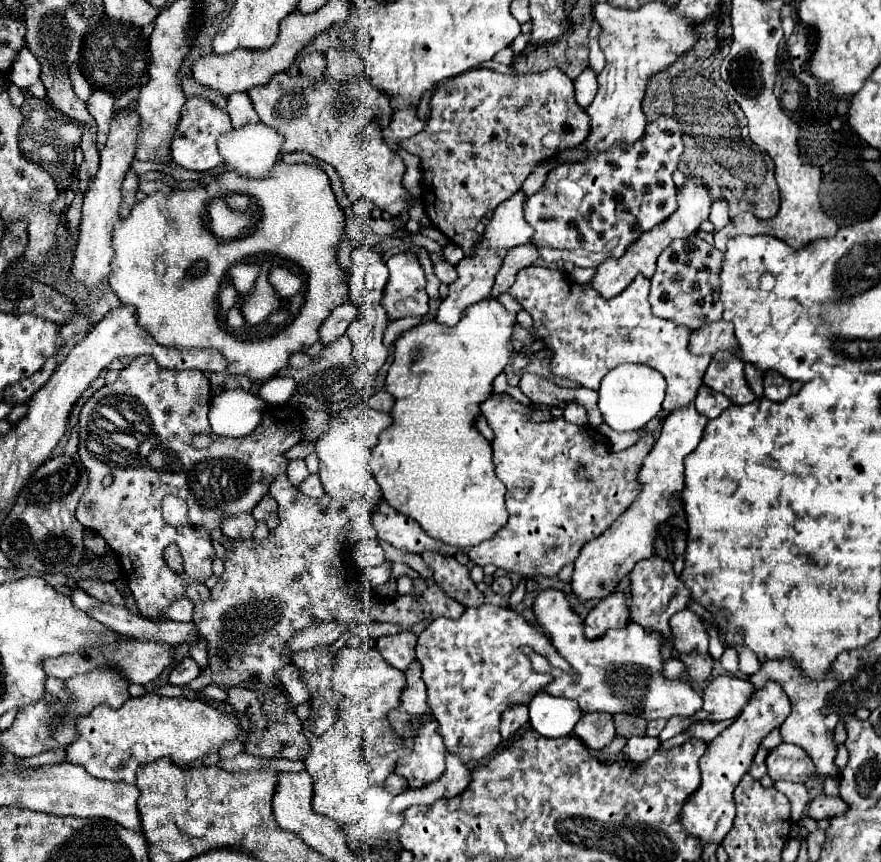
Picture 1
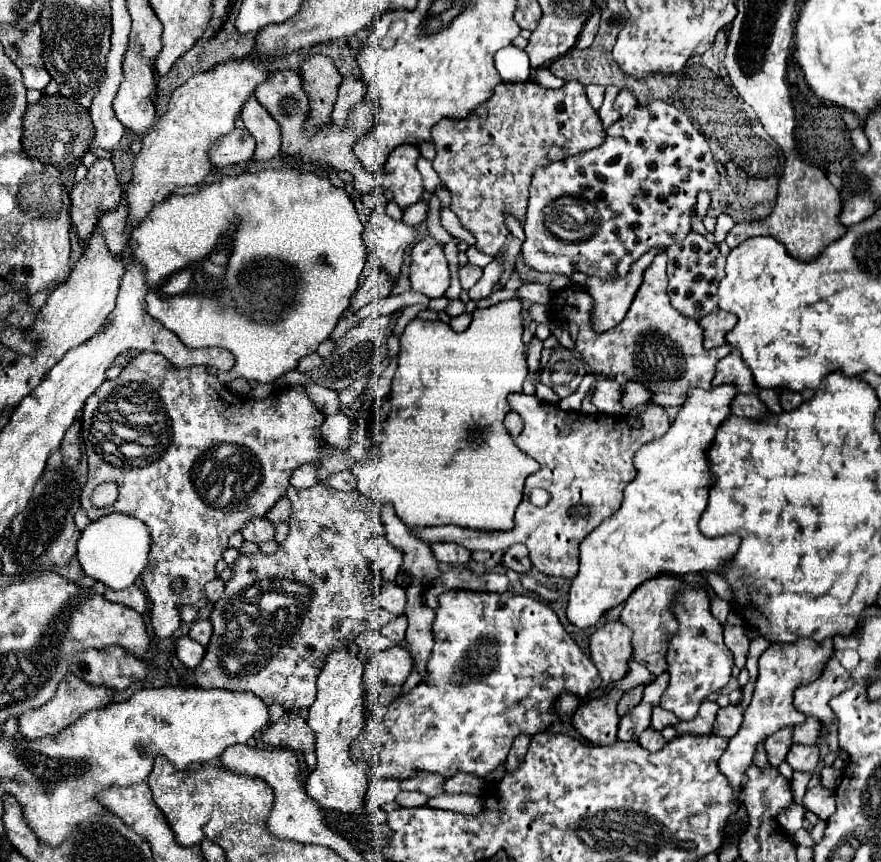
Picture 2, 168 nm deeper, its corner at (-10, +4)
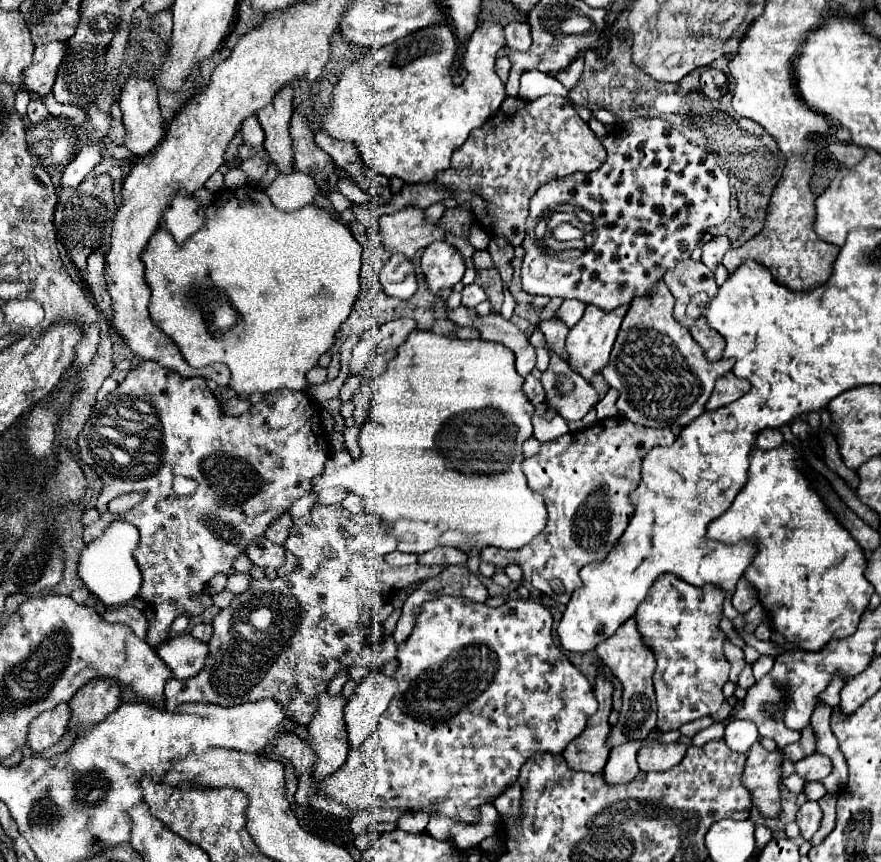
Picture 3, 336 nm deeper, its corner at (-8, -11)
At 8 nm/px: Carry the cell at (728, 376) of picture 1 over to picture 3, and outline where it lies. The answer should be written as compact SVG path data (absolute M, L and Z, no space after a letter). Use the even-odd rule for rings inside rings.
M726 373L722 375L718 381L716 381L716 387L706 403L706 411L714 411L722 405L728 405L736 399L740 399L746 391L750 389L750 383L748 381L742 381L738 379L734 373Z

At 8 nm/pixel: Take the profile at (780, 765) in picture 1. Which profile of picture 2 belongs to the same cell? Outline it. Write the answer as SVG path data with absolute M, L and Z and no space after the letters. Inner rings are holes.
M792 744L790 752L786 754L786 762L792 766L792 770L814 774L820 764L820 750L816 746Z

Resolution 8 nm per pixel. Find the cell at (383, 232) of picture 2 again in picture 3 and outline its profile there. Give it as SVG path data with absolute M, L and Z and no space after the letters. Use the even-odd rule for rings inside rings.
M412 205L380 217L380 233L390 253L404 253L408 259L412 259L418 249L446 239L444 229L440 229L438 223L428 223L424 209Z

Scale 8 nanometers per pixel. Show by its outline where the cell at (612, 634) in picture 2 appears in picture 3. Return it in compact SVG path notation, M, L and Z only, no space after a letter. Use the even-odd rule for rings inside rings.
M600 675L596 679L596 691L594 691L600 707L588 719L586 731L580 737L576 737L564 751L564 759L568 767L594 775L604 769L610 753L606 745L606 737L610 733L608 715L612 711L612 691L614 691L612 683L604 675Z

